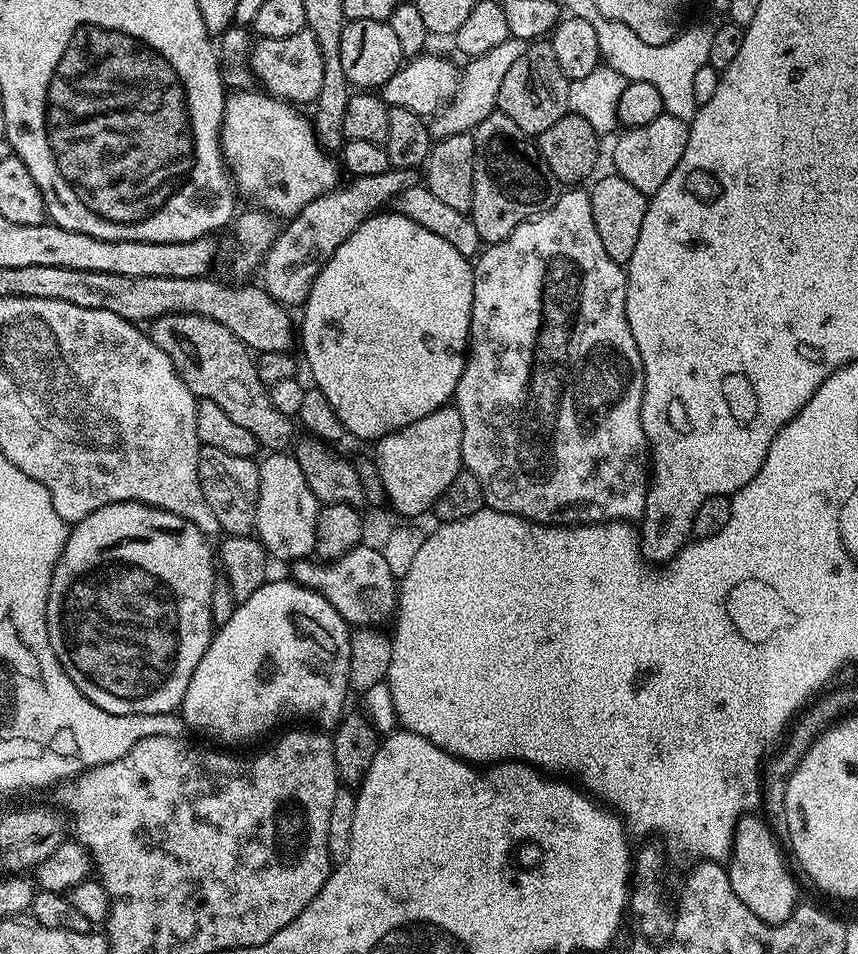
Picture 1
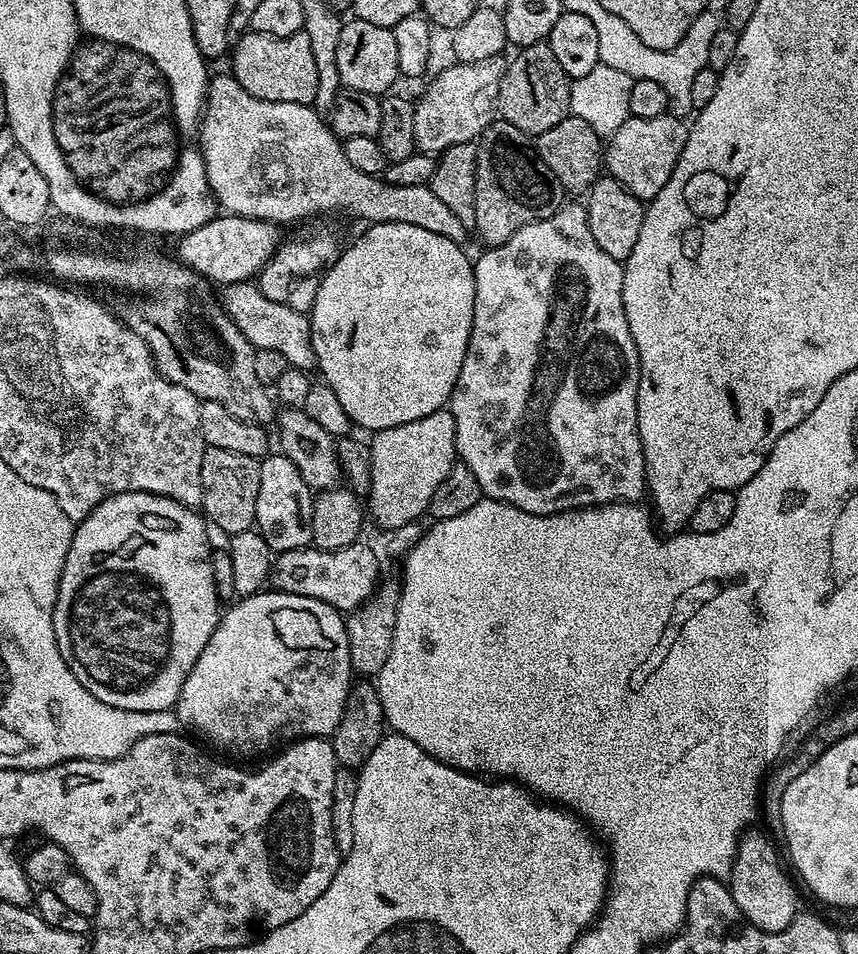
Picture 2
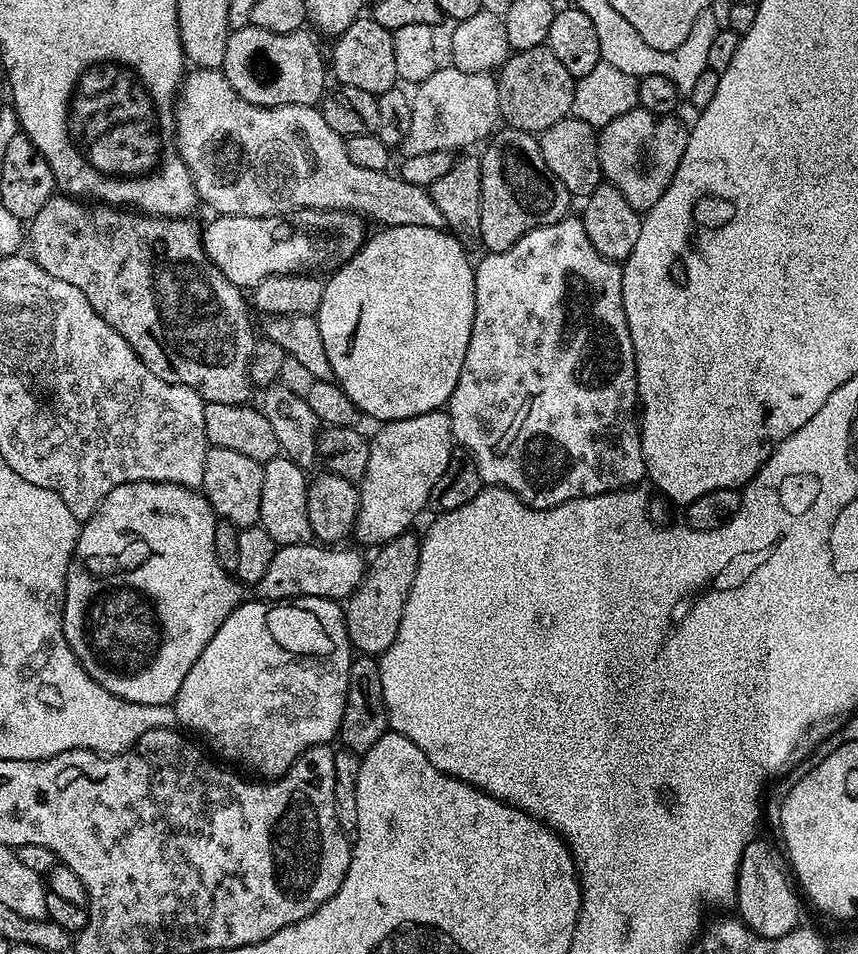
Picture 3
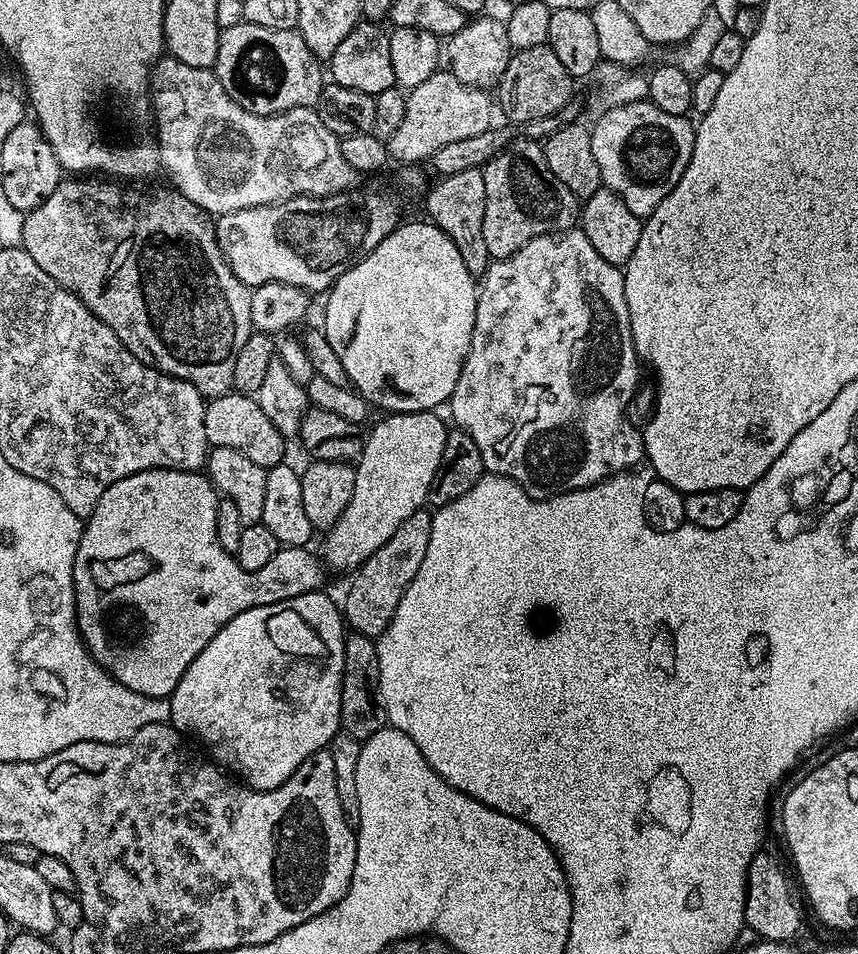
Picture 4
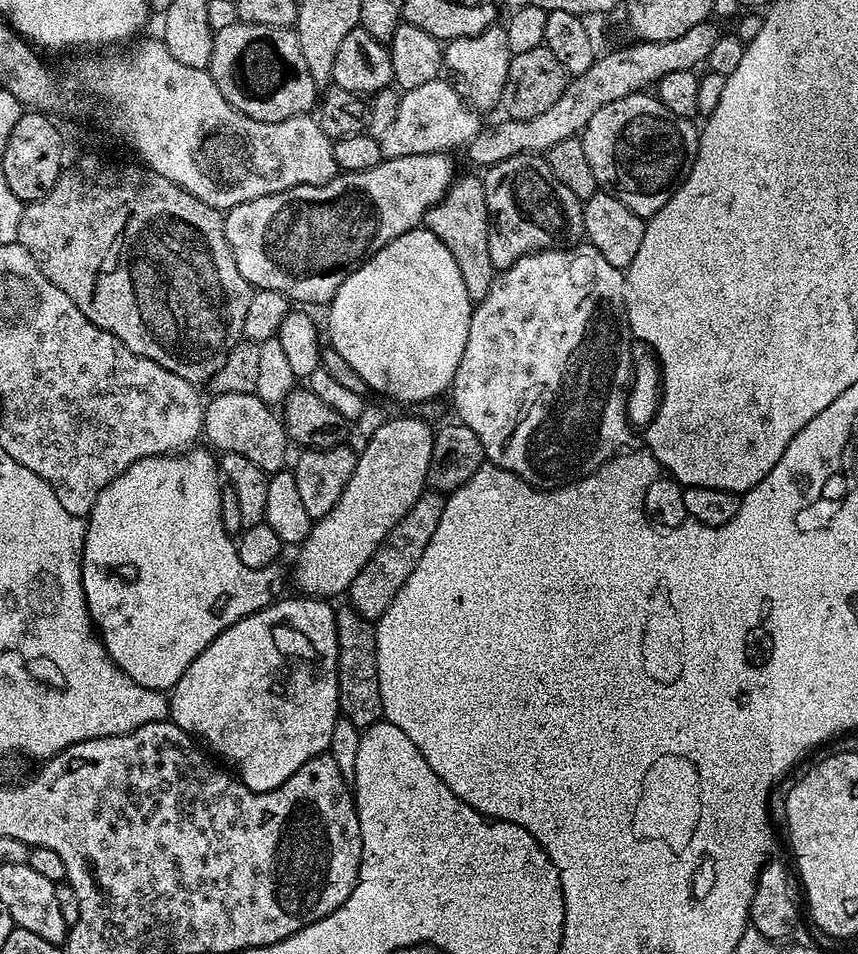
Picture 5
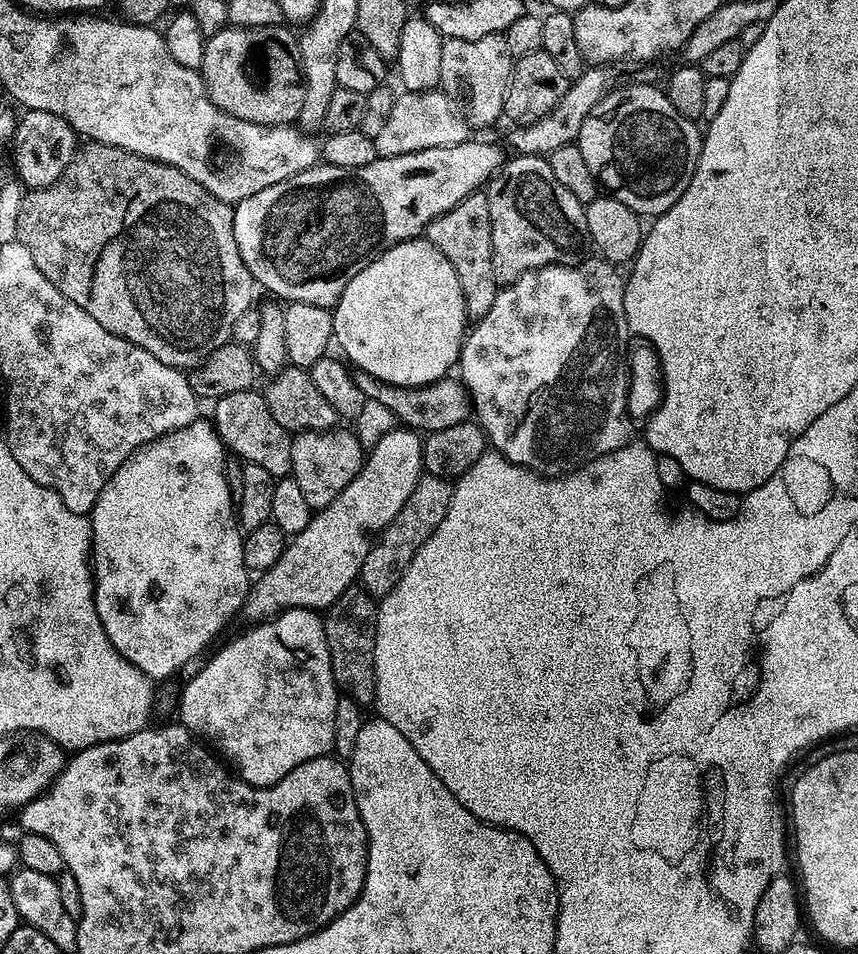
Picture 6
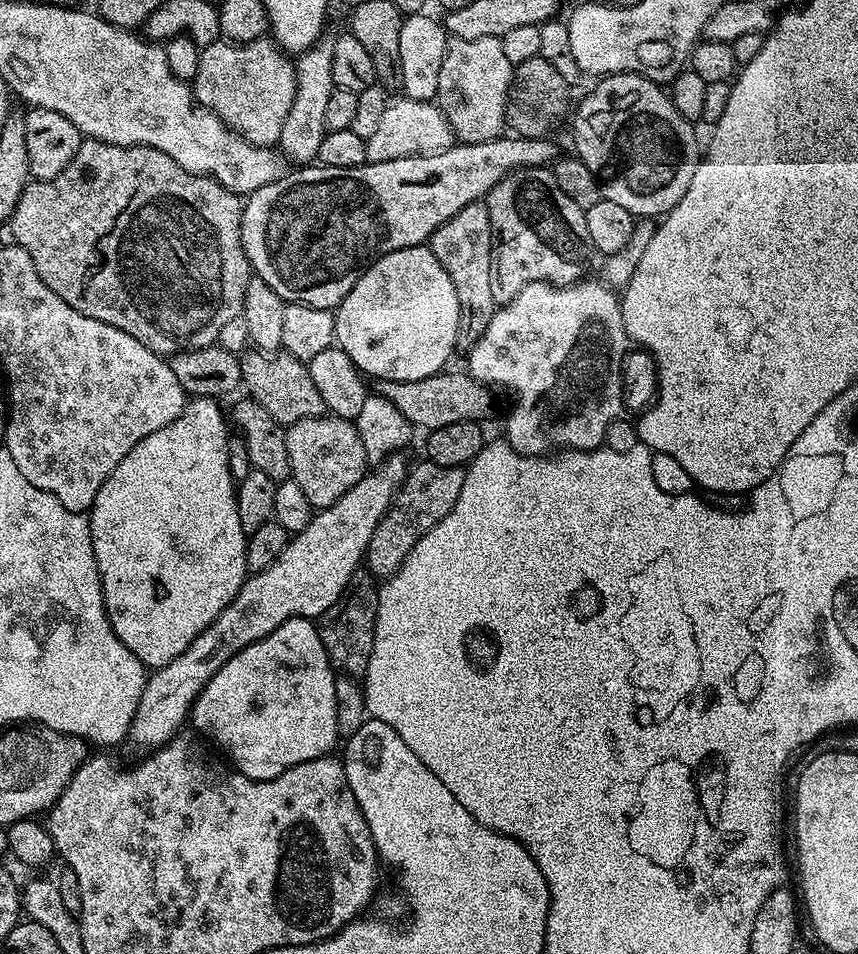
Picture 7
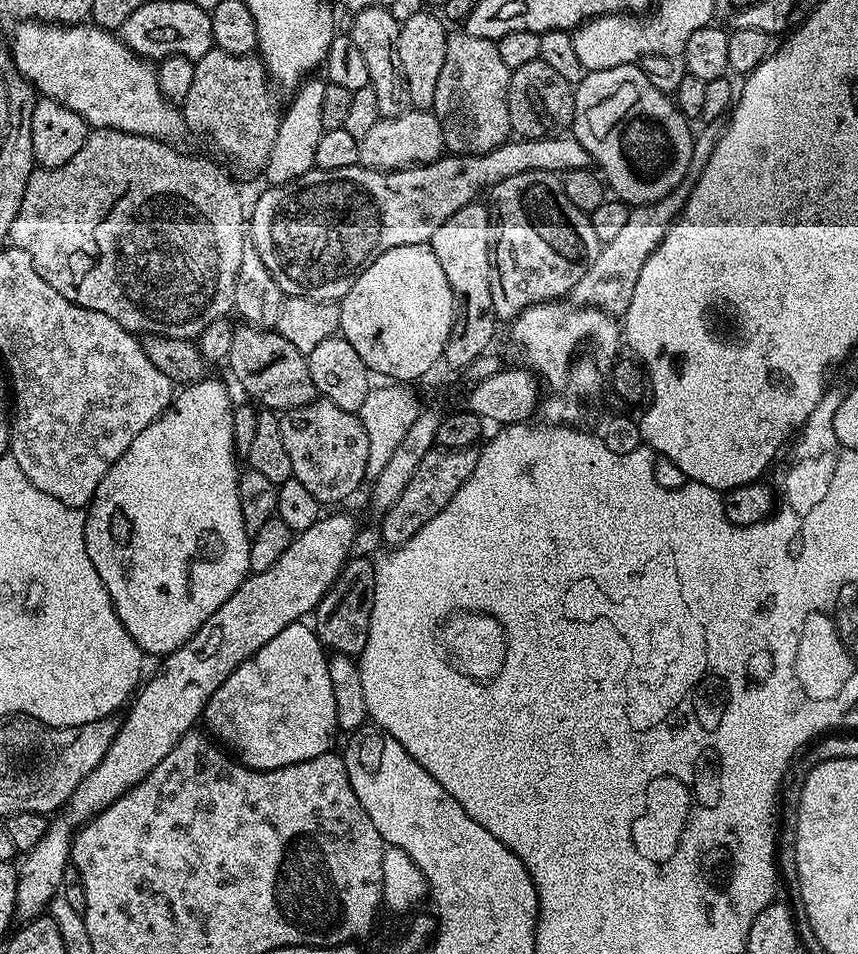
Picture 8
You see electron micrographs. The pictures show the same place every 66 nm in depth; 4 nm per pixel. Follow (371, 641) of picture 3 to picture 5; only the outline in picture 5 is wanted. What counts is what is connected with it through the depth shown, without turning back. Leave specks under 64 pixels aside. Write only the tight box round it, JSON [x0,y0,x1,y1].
[346,491,445,622]

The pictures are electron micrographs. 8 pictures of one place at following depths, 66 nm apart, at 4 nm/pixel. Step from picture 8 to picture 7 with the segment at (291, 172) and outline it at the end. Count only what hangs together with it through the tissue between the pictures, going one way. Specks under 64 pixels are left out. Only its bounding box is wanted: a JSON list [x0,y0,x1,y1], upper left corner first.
[279,34,336,166]

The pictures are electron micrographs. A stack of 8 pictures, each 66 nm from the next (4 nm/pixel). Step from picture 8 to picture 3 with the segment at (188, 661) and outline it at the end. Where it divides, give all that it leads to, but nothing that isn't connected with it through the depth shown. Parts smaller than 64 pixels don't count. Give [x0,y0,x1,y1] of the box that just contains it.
[355,410,454,546]

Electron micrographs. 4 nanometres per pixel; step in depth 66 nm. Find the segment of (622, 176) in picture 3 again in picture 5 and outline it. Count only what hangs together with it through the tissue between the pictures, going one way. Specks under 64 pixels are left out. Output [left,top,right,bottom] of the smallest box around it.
[582,91,700,218]

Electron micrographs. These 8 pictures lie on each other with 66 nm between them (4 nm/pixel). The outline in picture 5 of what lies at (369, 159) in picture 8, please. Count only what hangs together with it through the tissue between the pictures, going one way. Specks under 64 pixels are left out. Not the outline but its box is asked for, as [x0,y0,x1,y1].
[378,78,482,160]

